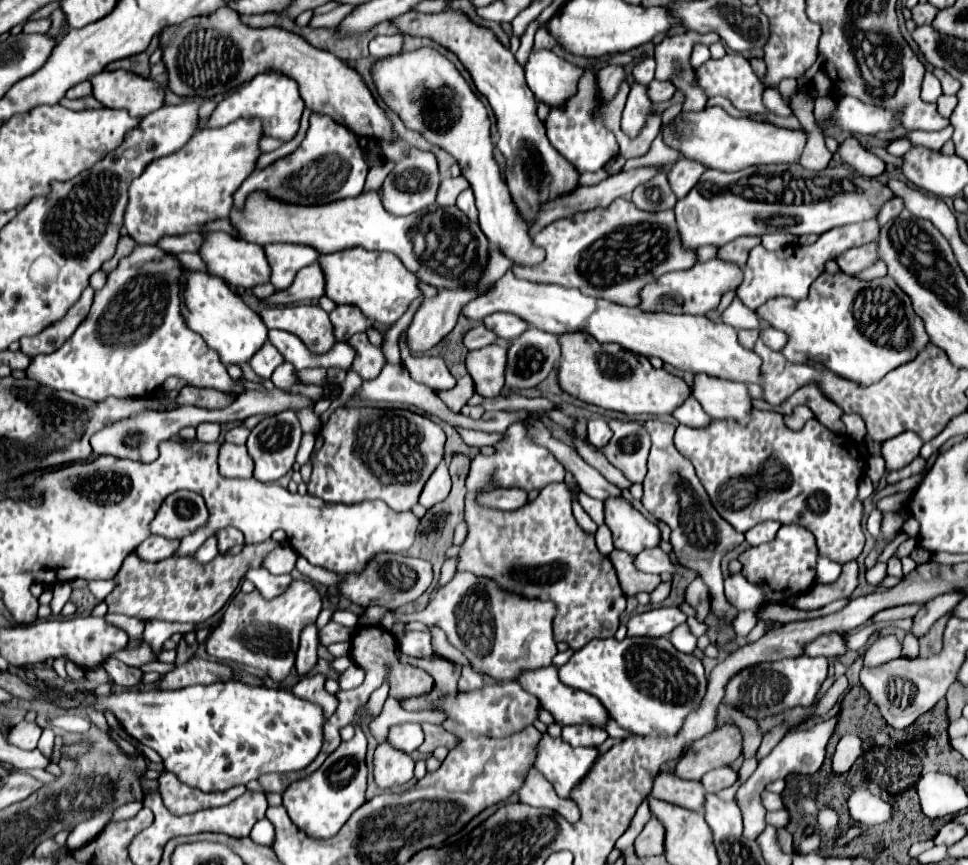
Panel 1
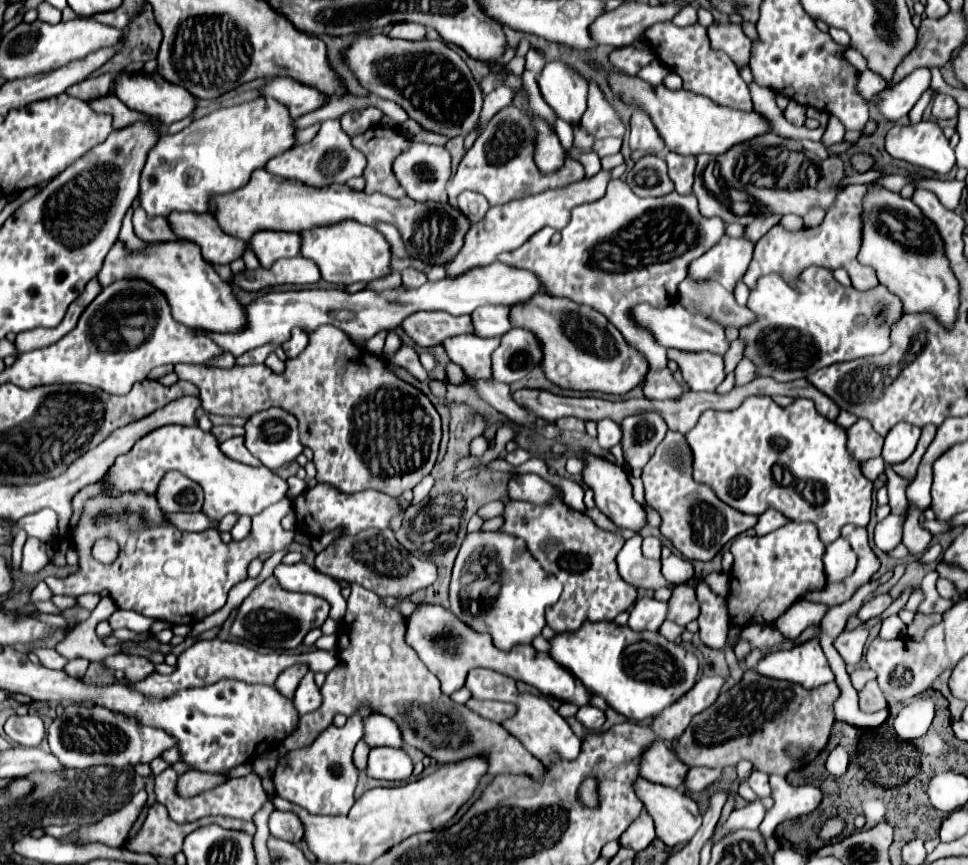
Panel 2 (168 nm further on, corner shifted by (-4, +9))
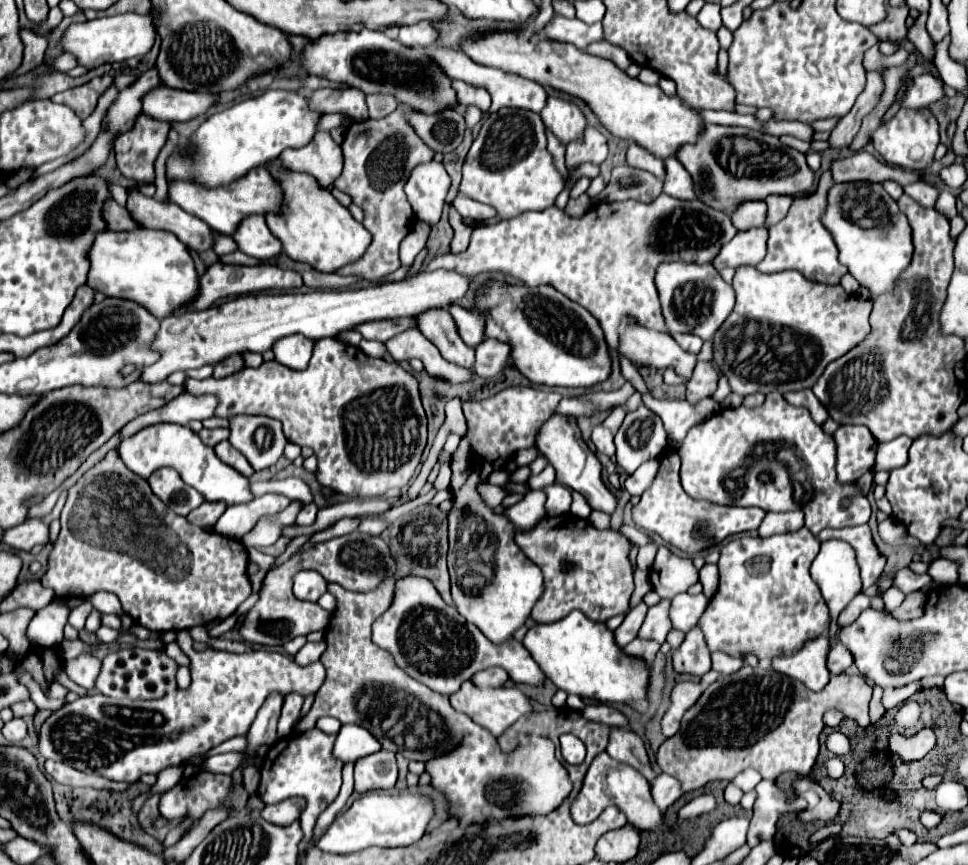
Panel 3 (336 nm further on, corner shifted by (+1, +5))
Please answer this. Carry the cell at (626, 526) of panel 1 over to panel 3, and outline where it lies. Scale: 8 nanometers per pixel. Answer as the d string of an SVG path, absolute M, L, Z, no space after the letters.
M553 415L543 429L539 429L537 433L537 447L539 451L547 457L547 461L555 467L557 471L557 481L561 481L565 487L581 493L587 503L591 505L591 509L603 511L603 513L613 513L617 507L617 495L605 485L603 477L601 477L601 463L597 459L597 455L587 447L587 443L581 437L581 431L575 423L575 417L563 417L563 415Z

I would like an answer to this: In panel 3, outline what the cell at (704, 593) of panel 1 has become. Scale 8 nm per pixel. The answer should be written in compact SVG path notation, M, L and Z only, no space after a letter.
M661 599L657 605L649 607L647 617L639 629L639 637L655 639L655 641L663 643L667 633L673 629L671 619L669 619L669 607L671 607L669 599Z

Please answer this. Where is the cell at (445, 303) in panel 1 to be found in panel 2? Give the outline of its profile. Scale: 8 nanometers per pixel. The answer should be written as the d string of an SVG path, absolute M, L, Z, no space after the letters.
M602 169L596 177L582 179L574 185L564 187L564 189L548 189L544 193L530 195L520 201L510 201L502 207L490 207L490 211L484 215L484 219L478 223L472 223L472 229L468 229L460 253L448 265L448 277L462 275L464 271L468 271L472 267L494 263L500 253L518 249L522 243L526 243L526 239L530 235L534 235L538 229L542 229L546 225L550 225L554 229L562 229L570 221L572 207L590 203L590 201L598 201L600 197L604 197L608 181L610 181L610 173Z

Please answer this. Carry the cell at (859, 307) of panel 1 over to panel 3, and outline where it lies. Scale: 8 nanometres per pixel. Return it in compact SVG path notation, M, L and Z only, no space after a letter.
M743 265L737 269L735 277L733 277L733 289L737 293L737 305L731 313L731 317L723 323L723 329L719 329L719 333L715 333L713 337L713 345L715 345L715 357L713 357L713 363L717 365L719 373L729 377L731 381L731 389L739 395L749 395L749 393L771 393L771 391L779 391L779 393L785 393L785 391L799 391L799 389L807 389L807 387L813 387L815 381L821 377L823 369L835 361L837 357L843 357L845 353L849 353L853 347L857 347L859 343L863 343L867 339L867 335L871 333L871 325L869 325L869 315L871 315L871 309L873 309L873 301L871 299L861 299L859 295L851 295L851 293L845 293L841 285L825 285L825 283L817 283L817 281L809 281L803 277L803 273L799 271L781 271L781 273L759 273L755 267L749 267L749 265Z

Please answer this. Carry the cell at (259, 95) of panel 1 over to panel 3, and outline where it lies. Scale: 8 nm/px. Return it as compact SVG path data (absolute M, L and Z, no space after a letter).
M343 87L343 89L317 89L309 97L309 109L317 111L321 115L325 113L347 113L355 121L367 119L367 105L365 95L359 93L359 89Z

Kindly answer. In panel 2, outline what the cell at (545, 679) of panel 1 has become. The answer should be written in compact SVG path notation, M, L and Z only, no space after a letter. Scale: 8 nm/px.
M418 603L416 611L406 619L406 641L416 651L420 661L424 661L424 665L428 665L428 669L438 677L442 693L446 695L452 695L454 691L464 687L470 669L486 667L516 681L524 681L536 687L542 695L552 695L578 707L588 705L590 693L584 689L584 685L576 677L572 677L572 673L562 669L548 653L540 653L532 645L514 645L510 651L500 651L492 645L492 637L488 637L488 633L476 633L474 629L468 629L464 621L460 621L442 605Z

